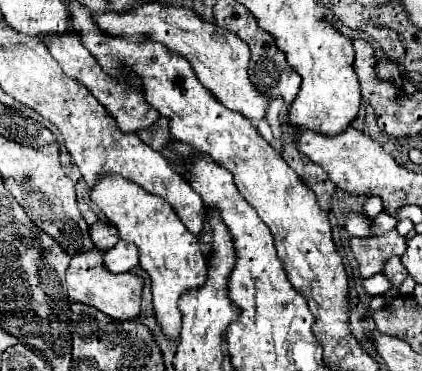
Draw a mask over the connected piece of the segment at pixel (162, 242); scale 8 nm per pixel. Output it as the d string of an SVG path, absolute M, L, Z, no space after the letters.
M108 175L96 183L90 199L100 207L106 219L118 229L120 239L130 241L140 251L140 267L150 275L152 281L152 305L156 321L168 341L178 343L180 333L180 309L178 299L184 291L202 287L208 279L208 261L202 255L196 237L178 219L174 209L158 195L144 191L132 181Z

